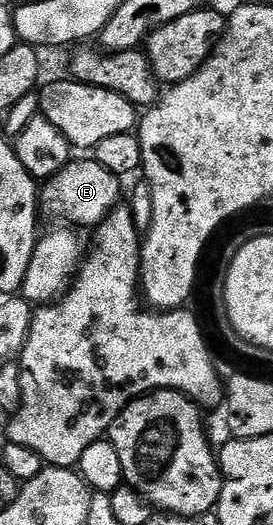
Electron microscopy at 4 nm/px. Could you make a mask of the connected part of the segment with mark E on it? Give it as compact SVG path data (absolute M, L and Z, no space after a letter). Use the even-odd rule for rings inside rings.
M73 159L68 162L58 175L49 177L43 182L40 190L40 211L45 218L53 217L53 222L67 223L72 227L81 227L80 225L89 225L95 227L105 221L112 210L121 204L120 197L121 178L115 177L102 163L95 159L88 161L79 161Z

